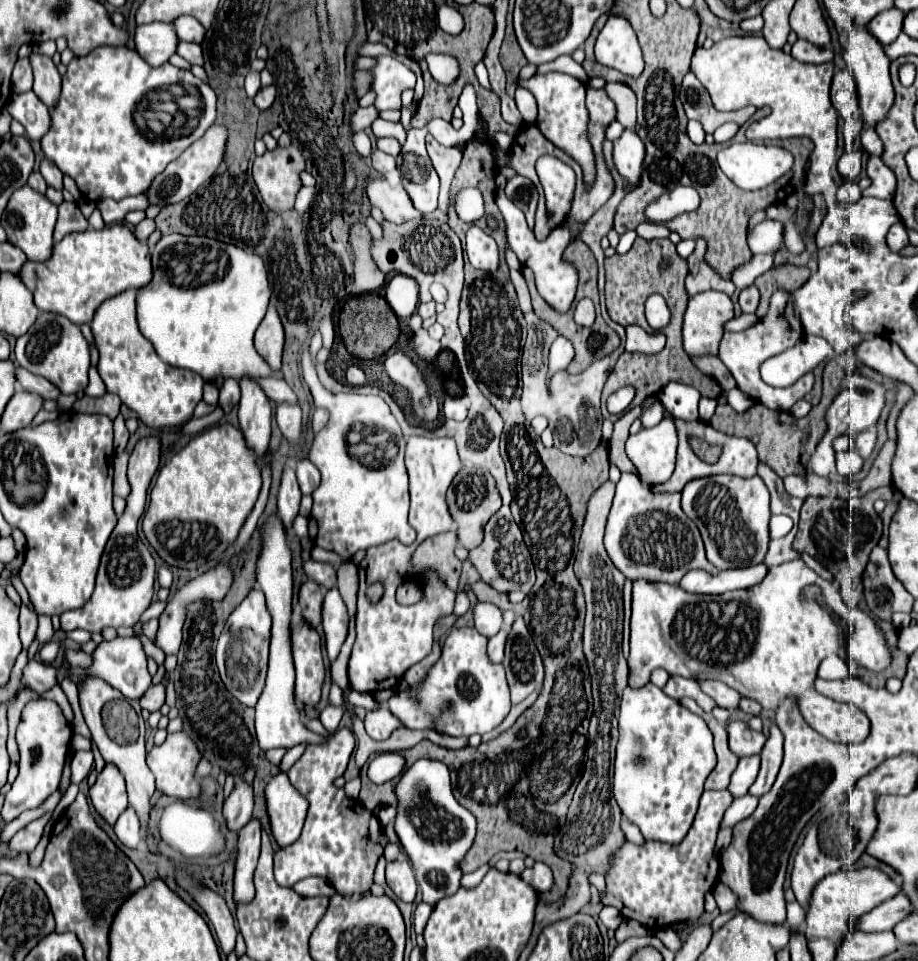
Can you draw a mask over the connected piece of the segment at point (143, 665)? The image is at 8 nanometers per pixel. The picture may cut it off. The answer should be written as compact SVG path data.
M117 637L113 641L103 641L97 651L93 653L93 665L89 669L73 667L73 679L75 683L83 673L95 673L111 687L119 689L127 699L141 699L143 693L151 687L151 675L147 671L147 655L143 651L143 643L137 637Z

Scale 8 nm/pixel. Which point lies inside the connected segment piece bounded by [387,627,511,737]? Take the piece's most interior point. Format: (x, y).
(465, 693)

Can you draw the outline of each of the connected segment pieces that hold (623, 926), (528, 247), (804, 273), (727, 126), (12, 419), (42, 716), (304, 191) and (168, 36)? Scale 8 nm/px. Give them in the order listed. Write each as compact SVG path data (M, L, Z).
M623 919L622 923L617 927L617 931L615 931L617 943L623 943L625 939L635 937L635 935L647 935L647 928L632 919Z
M499 189L497 191L497 205L503 213L503 219L507 223L507 239L509 239L509 247L513 249L513 253L519 257L519 261L527 267L533 269L535 273L535 283L537 283L537 291L543 295L543 299L547 303L551 303L557 311L567 311L571 307L571 301L575 297L575 289L577 289L577 271L573 265L565 263L561 259L565 247L571 241L571 233L563 227L557 227L549 239L545 241L537 241L533 231L527 227L525 215L523 211L519 211L519 207L515 207L515 203L511 199L507 199L507 195Z
M781 263L781 265L769 269L767 273L763 273L757 279L757 287L761 291L761 303L759 303L759 309L757 309L757 317L763 319L767 315L769 299L771 299L771 293L775 289L787 287L789 291L795 291L807 279L809 279L809 269L807 267L797 267L797 265L791 265L791 263Z
M723 123L721 127L717 127L715 129L715 141L717 143L727 143L733 135L735 135L735 131L739 131L739 125L737 123Z
M17 389L11 401L7 403L7 409L1 419L1 431L11 433L23 427L29 427L33 417L39 413L43 407L43 397L35 393L27 393L23 389Z
M35 699L25 705L21 723L15 733L15 739L17 739L17 745L21 751L19 775L17 775L11 791L5 795L5 805L1 811L1 817L5 821L13 821L23 811L39 807L59 787L71 737L73 737L73 729L69 725L69 721L63 717L61 707L55 701Z
M301 187L297 193L294 209L300 214L308 213L316 195L317 189L315 187Z
M147 23L135 31L135 49L151 65L161 67L177 53L179 37L171 23Z

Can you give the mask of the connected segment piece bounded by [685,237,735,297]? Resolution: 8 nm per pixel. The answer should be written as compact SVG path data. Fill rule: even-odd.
M701 237L697 239L697 247L693 251L693 255L687 259L689 261L689 275L685 279L685 289L687 295L693 297L697 293L715 289L715 291L723 291L727 295L733 295L735 285L729 279L723 279L707 261L705 261L705 253L707 253L707 241Z

